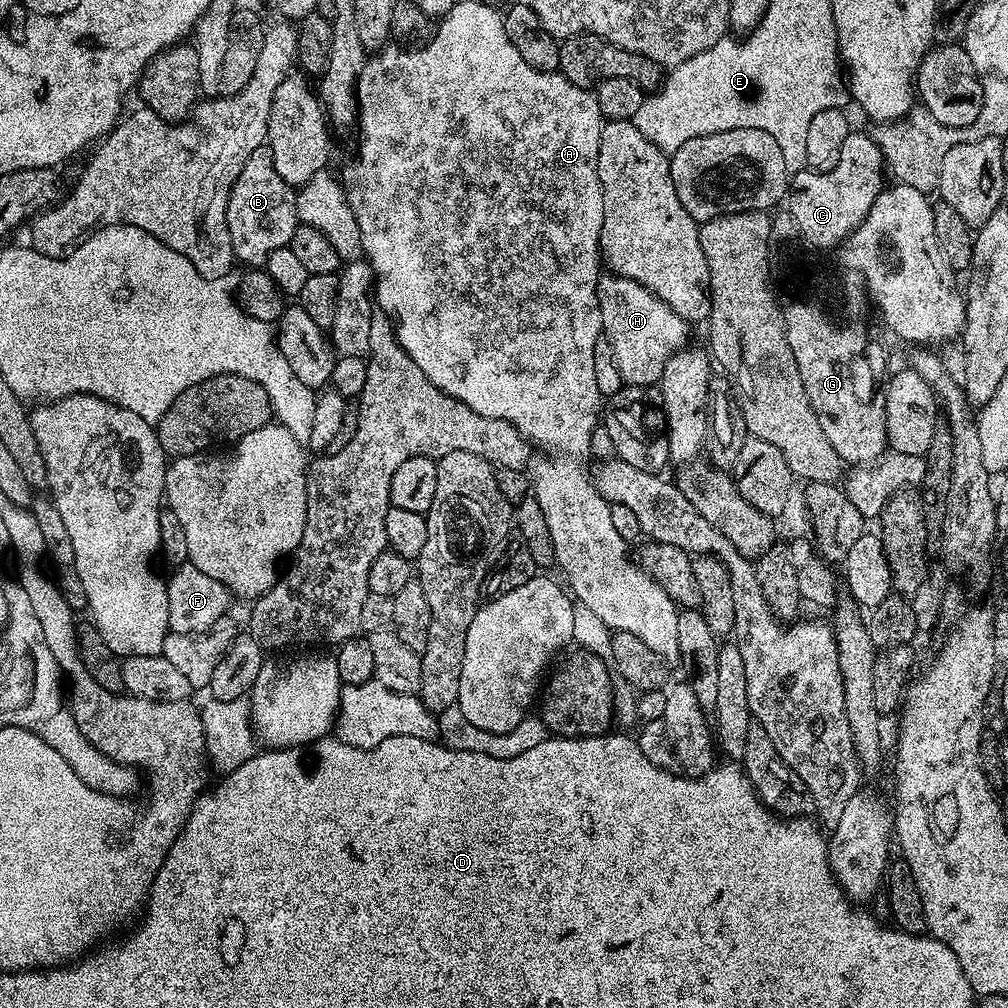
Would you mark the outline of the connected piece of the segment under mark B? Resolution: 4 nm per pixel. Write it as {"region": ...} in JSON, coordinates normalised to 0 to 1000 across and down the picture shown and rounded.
{"region":[[[263,142],[244,157],[240,173],[232,181],[226,197],[224,220],[228,228],[230,252],[242,264],[265,263],[272,248],[284,246],[294,223],[294,190],[280,179],[272,165],[272,153]]]}

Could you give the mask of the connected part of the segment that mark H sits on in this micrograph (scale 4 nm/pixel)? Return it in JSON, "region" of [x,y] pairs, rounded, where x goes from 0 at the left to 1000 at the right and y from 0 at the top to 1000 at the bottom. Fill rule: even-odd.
{"region":[[[596,273],[593,280],[593,300],[597,312],[597,333],[605,339],[605,343],[609,343],[609,355],[613,355],[613,371],[617,371],[620,382],[654,382],[655,372],[663,356],[684,340],[684,318],[669,312],[669,308],[665,308],[665,304],[661,304],[661,300],[653,297],[639,282],[622,278],[620,274]]]}

